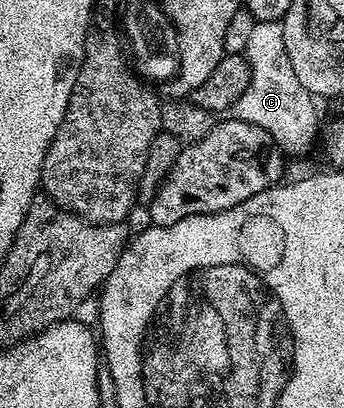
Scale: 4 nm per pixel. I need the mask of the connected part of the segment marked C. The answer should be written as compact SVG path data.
M257 22L254 32L250 32L243 56L251 69L250 82L235 104L235 117L265 130L285 155L304 154L315 142L317 145L322 121L312 107L313 95L298 84L298 76L294 76L294 68L290 68L283 25L280 22Z

